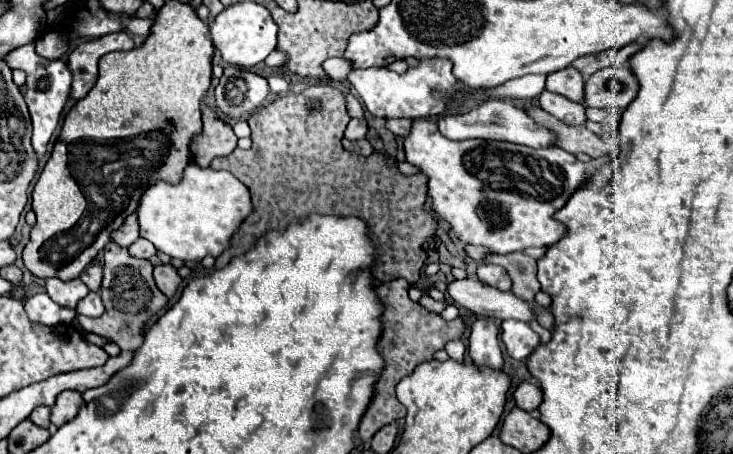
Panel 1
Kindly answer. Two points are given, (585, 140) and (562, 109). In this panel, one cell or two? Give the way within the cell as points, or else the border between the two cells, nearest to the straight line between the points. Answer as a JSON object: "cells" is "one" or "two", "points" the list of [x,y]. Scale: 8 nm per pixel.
{"cells":"two","points":[[540,106],[541,109],[543,109],[543,111],[550,113],[554,118],[563,121],[563,123],[566,123],[567,125],[584,126]]}

